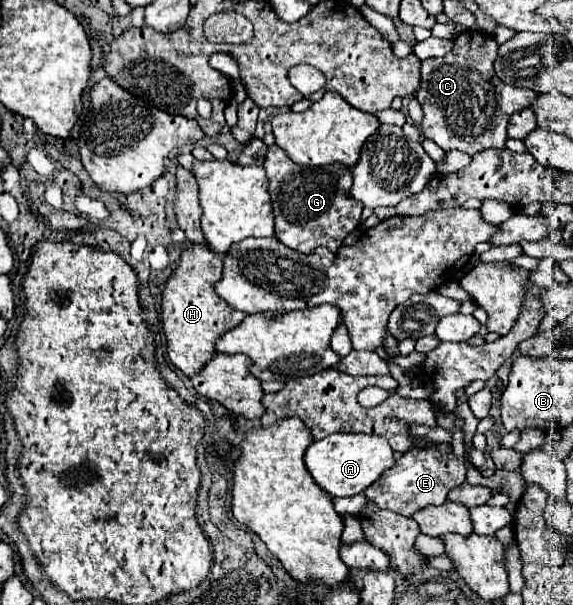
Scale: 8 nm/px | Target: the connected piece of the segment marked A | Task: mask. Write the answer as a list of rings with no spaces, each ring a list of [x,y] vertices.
[[[334,433],[320,441],[314,441],[306,455],[304,463],[310,471],[312,479],[332,497],[352,497],[370,487],[386,469],[394,465],[394,451],[390,445],[378,435],[350,435],[350,433]]]

